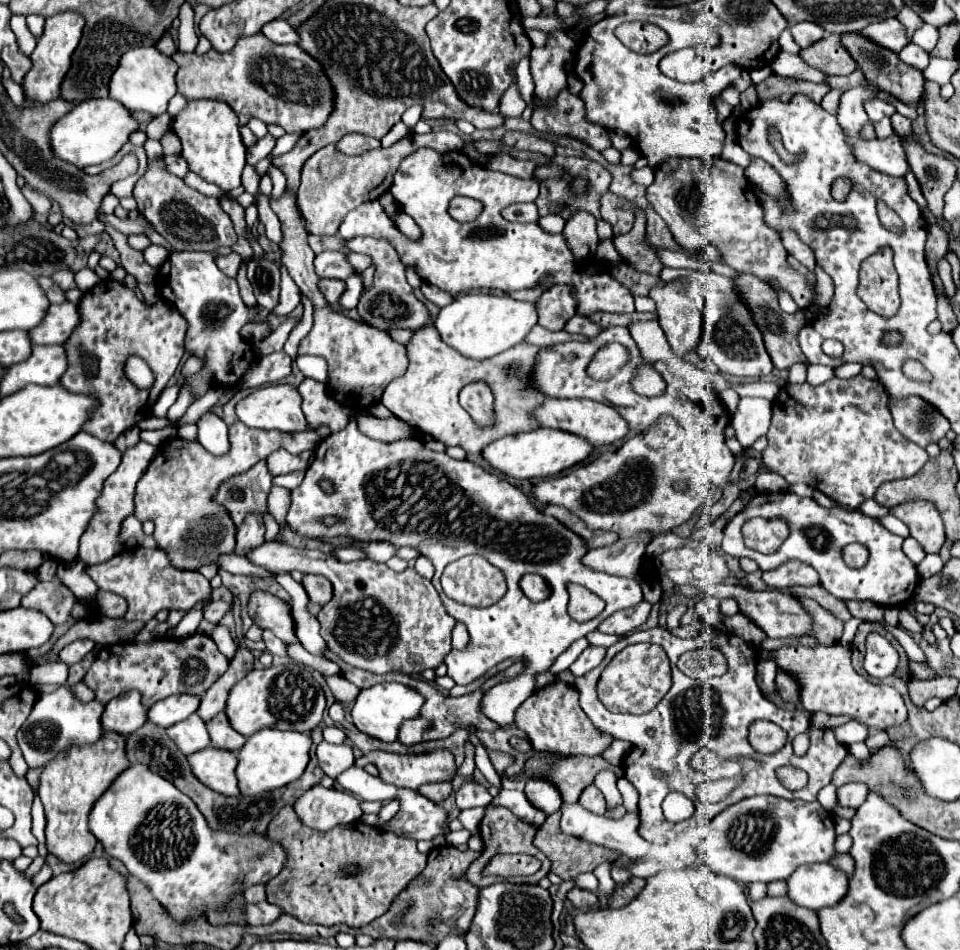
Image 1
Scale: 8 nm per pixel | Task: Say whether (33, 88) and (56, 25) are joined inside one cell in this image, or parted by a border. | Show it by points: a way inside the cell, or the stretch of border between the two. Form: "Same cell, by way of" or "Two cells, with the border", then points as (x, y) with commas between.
Same cell, by way of (37, 86), (45, 54)

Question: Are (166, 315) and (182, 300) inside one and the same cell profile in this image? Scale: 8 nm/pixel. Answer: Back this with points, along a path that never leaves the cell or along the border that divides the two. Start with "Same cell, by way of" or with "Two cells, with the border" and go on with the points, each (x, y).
Two cells, with the border (160, 296), (168, 301), (168, 303), (174, 305), (187, 321), (186, 351)

